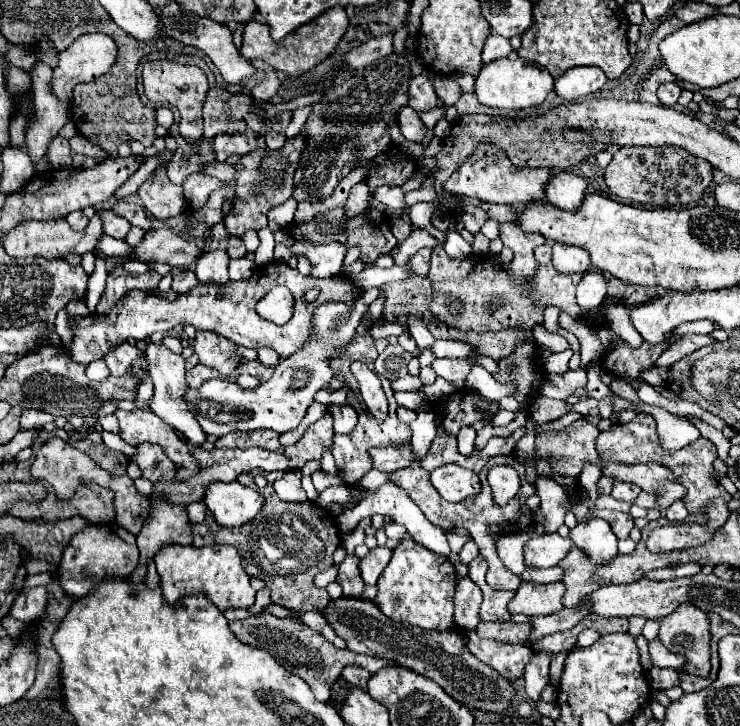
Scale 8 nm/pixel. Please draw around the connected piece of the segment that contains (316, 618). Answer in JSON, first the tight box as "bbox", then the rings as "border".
{"bbox":[297,612,345,646],"border":[[[301,612],[301,614],[297,614],[297,616],[299,616],[299,620],[301,620],[303,624],[307,624],[309,628],[321,632],[321,634],[323,634],[329,642],[333,642],[335,646],[345,646],[345,640],[341,640],[341,638],[333,632],[333,628],[323,620],[323,616],[321,616],[319,612]]]}

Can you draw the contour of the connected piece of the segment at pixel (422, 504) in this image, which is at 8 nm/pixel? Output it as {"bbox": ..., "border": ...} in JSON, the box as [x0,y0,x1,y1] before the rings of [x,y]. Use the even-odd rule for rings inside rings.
{"bbox":[391,454,563,590],"border":[[[511,454],[507,456],[493,456],[485,468],[479,472],[479,479],[481,482],[481,492],[477,496],[471,496],[467,500],[461,500],[457,504],[451,504],[447,500],[443,500],[439,496],[439,492],[435,490],[435,486],[431,484],[429,480],[429,472],[423,470],[423,468],[417,468],[417,470],[409,470],[409,468],[403,468],[403,470],[397,470],[391,474],[391,480],[397,482],[399,486],[403,486],[407,490],[407,494],[413,498],[413,502],[423,510],[423,514],[437,526],[441,526],[443,530],[453,530],[453,528],[463,528],[471,534],[471,538],[475,540],[475,544],[479,546],[479,552],[481,556],[487,560],[489,564],[489,570],[487,570],[487,584],[493,588],[493,590],[517,590],[519,584],[523,580],[535,580],[537,584],[549,584],[549,582],[557,582],[563,578],[563,570],[559,566],[553,566],[553,568],[537,568],[537,566],[527,566],[527,570],[521,574],[521,576],[515,576],[513,572],[509,572],[505,568],[505,564],[499,560],[497,556],[497,540],[505,534],[519,534],[523,532],[525,528],[531,528],[533,526],[533,512],[529,508],[529,520],[519,520],[523,516],[523,504],[529,496],[535,494],[535,488],[525,480],[525,466],[519,464],[519,460]],[[497,464],[509,464],[509,466],[515,466],[521,474],[521,490],[519,494],[513,500],[510,500],[505,508],[499,508],[493,500],[491,500],[491,488],[487,480],[487,475],[490,468]]]}

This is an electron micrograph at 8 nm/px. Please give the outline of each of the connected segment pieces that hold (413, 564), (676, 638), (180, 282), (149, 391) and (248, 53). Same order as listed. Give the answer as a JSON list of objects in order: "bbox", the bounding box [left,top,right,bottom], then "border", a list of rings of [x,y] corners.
[{"bbox":[375,540,455,630],"border":[[[403,540],[393,550],[391,562],[379,576],[379,592],[375,596],[375,604],[385,616],[393,620],[409,622],[425,630],[443,630],[453,626],[455,580],[455,568],[449,558],[429,552],[415,540]]]},{"bbox":[658,604,711,678],"border":[[[683,604],[679,606],[673,614],[669,614],[665,618],[660,619],[660,627],[658,638],[661,640],[665,648],[669,648],[671,652],[679,654],[685,658],[685,666],[681,672],[687,674],[695,674],[705,678],[711,670],[711,652],[709,652],[709,618],[703,610],[695,608],[693,604]]]},{"bbox":[171,270,199,294],"border":[[[181,270],[179,274],[175,274],[175,276],[173,276],[171,290],[173,290],[173,292],[177,292],[177,294],[185,294],[187,290],[195,288],[195,284],[197,284],[197,282],[199,282],[199,280],[197,280],[197,276],[195,276],[195,272],[193,272],[193,270]]]},{"bbox":[135,369,153,408],"border":[[[145,369],[146,377],[143,379],[137,390],[137,398],[135,399],[138,408],[149,407],[149,400],[153,395],[153,382],[149,376],[149,370]]]},{"bbox":[241,6,347,78],"border":[[[335,6],[331,10],[327,10],[325,14],[321,14],[317,20],[299,26],[299,30],[295,30],[293,34],[285,36],[281,42],[273,42],[269,36],[269,26],[263,22],[247,22],[245,30],[243,30],[243,46],[241,46],[241,54],[249,60],[263,60],[269,66],[273,66],[277,72],[289,76],[289,78],[299,78],[303,74],[307,74],[309,70],[313,70],[317,64],[321,64],[323,60],[329,58],[329,54],[335,50],[335,46],[339,44],[341,36],[347,30],[347,12],[341,6]]]}]

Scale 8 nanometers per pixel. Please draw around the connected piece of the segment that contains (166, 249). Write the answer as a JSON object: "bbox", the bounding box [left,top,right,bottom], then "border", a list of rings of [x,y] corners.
{"bbox":[131,228,199,266],"border":[[[151,228],[133,248],[131,258],[145,262],[167,262],[171,266],[191,266],[199,256],[199,248],[191,240],[183,240],[171,228]]]}

